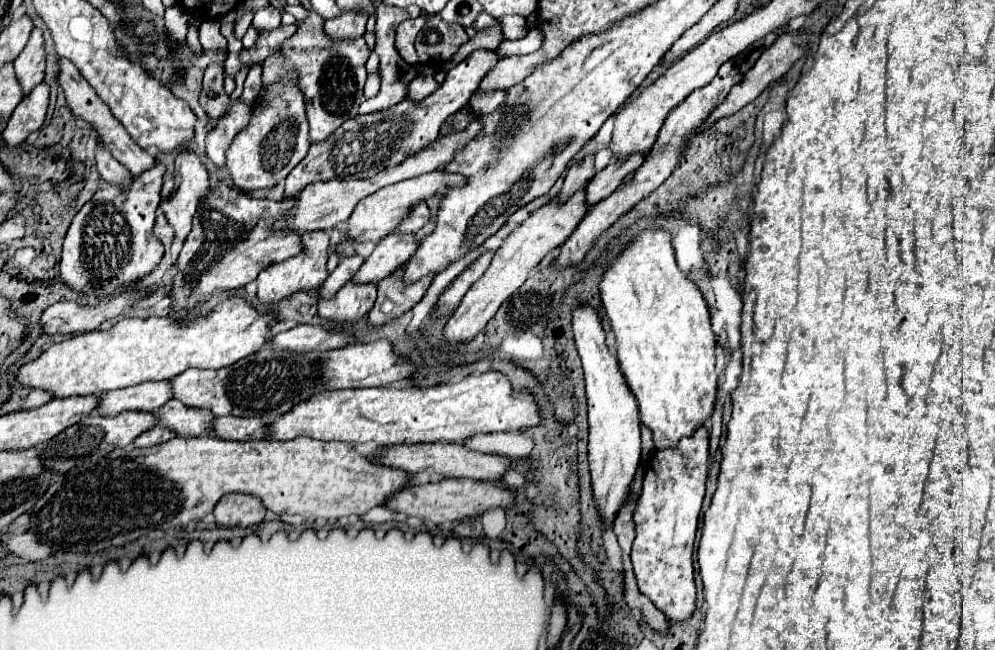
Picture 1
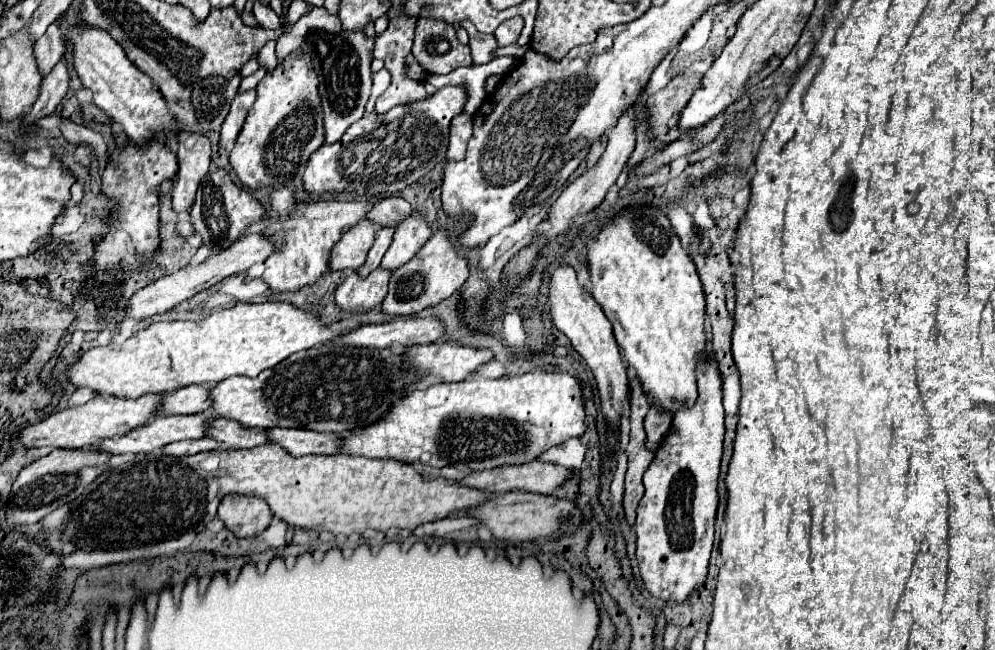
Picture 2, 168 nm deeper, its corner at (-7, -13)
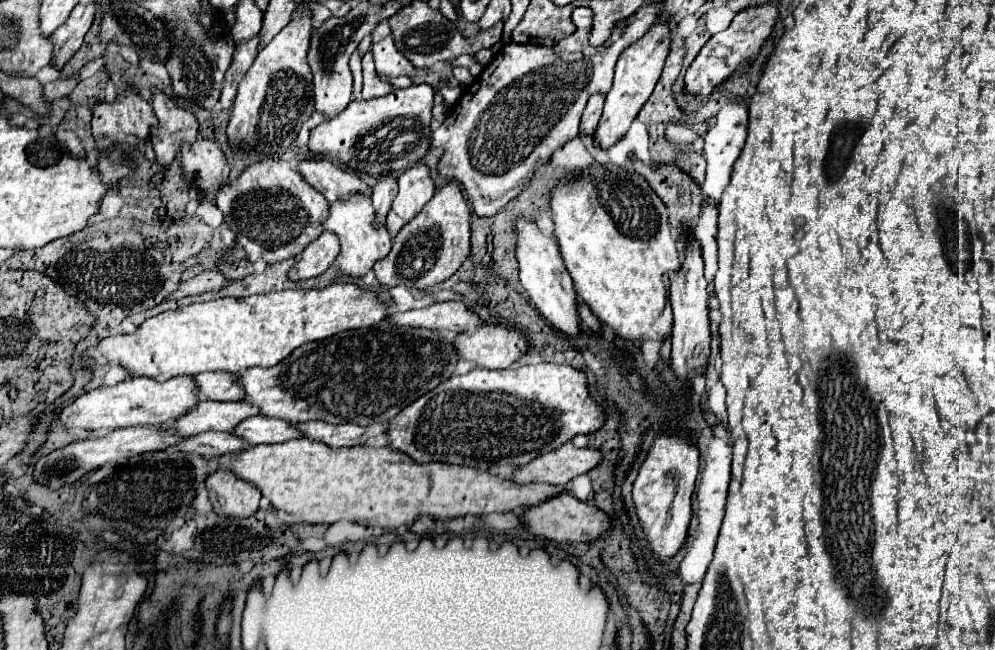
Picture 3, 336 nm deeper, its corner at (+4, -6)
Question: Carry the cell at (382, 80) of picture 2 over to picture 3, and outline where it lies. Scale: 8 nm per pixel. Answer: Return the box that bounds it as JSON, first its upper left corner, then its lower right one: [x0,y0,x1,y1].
[350,49,362,91]

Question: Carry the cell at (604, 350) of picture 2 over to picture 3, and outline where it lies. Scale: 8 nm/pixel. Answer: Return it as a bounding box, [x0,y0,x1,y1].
[514,217,580,335]

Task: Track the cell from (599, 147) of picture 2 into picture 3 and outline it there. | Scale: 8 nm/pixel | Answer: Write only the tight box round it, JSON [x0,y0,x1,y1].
[580,93,606,135]

